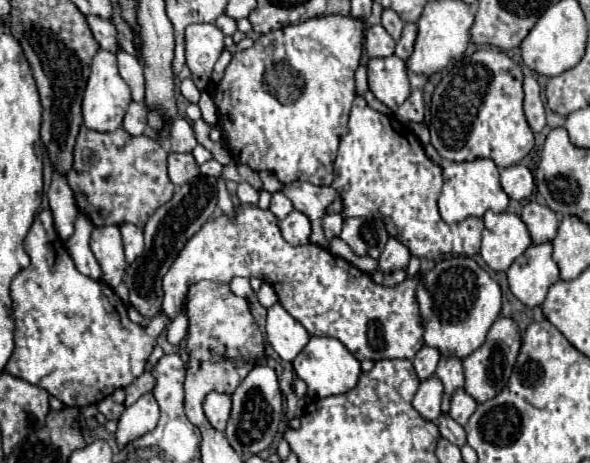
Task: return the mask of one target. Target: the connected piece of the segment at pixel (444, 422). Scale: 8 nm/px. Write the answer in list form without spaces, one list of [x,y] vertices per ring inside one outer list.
[[[440,415],[440,419],[436,423],[438,423],[440,435],[444,439],[448,439],[450,443],[454,443],[458,447],[466,445],[466,433],[464,433],[462,425],[458,425],[454,419],[450,419],[450,415]]]

